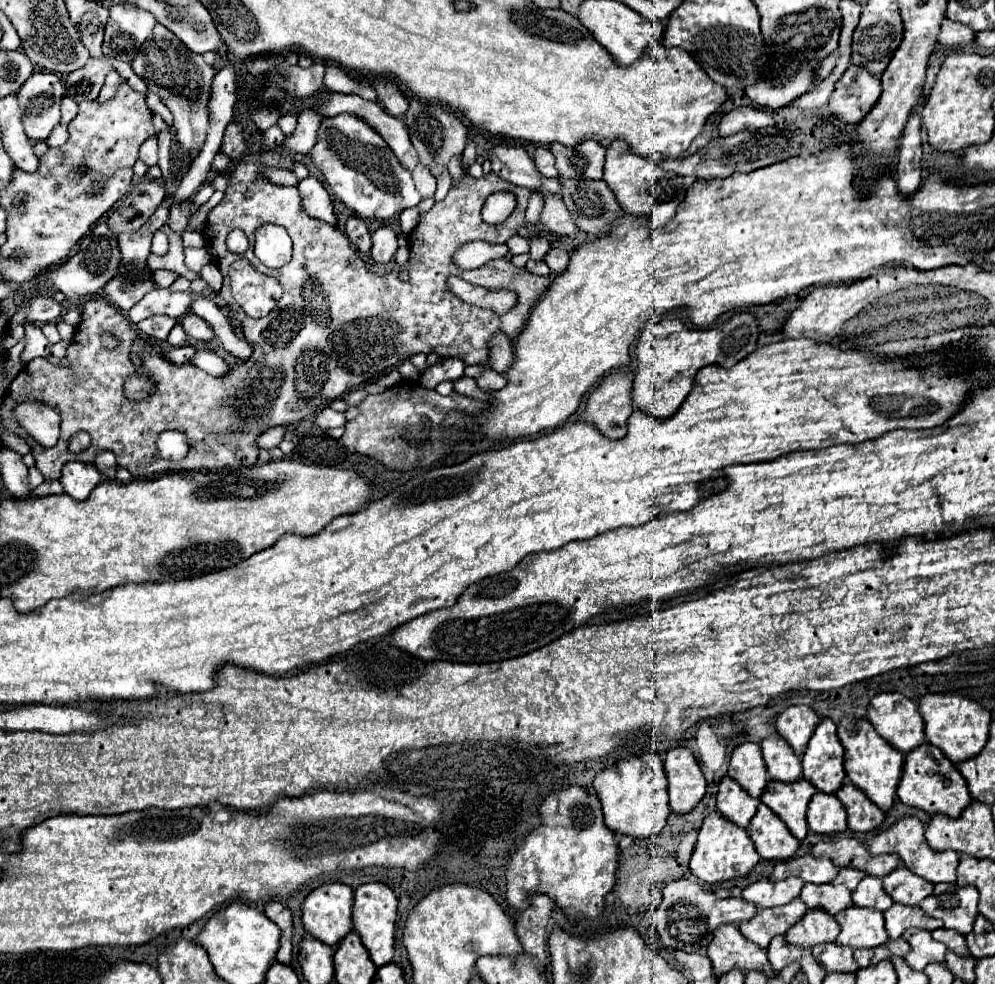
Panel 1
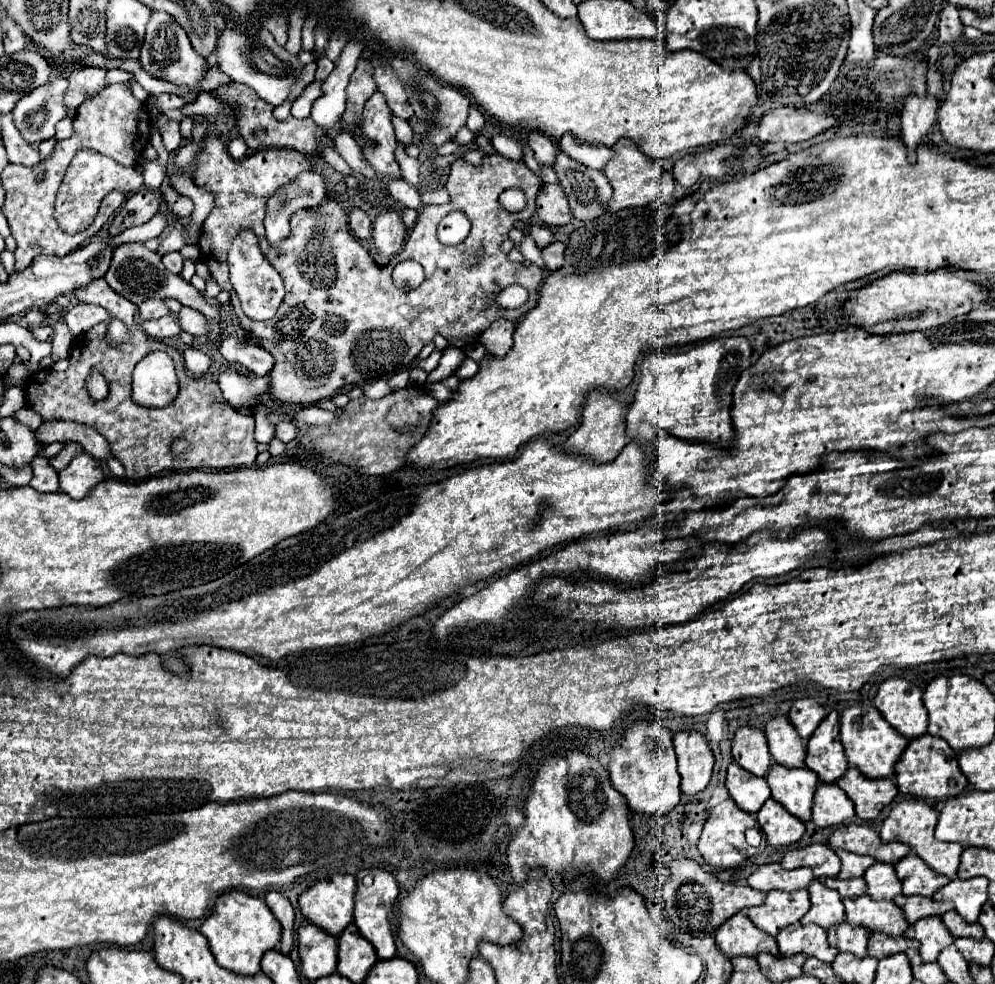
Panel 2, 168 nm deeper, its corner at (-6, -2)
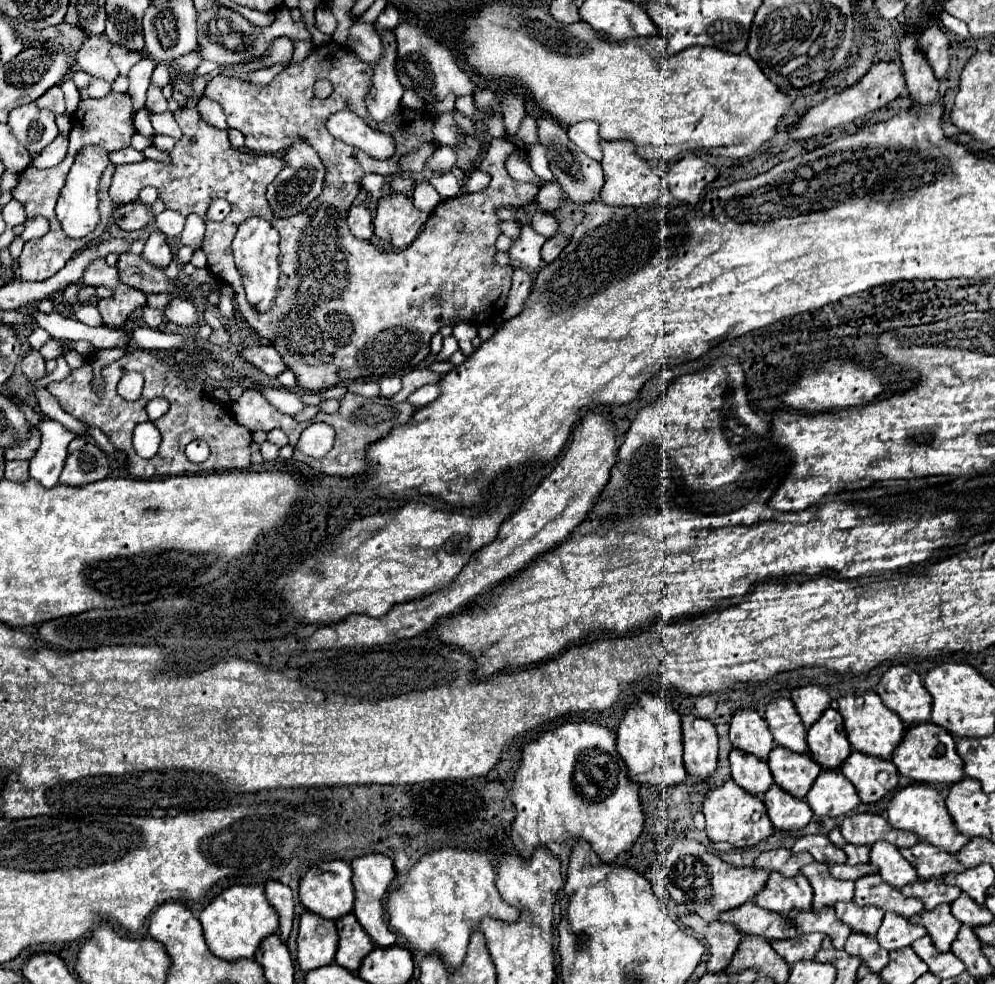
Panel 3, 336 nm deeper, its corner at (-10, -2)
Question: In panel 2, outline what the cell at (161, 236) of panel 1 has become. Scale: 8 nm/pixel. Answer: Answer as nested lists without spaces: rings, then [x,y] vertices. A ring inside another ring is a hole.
[[[172,251],[172,253],[166,253],[166,255],[162,257],[162,263],[164,263],[164,267],[166,267],[170,273],[180,273],[182,263],[184,263],[184,257],[182,257],[178,251]]]

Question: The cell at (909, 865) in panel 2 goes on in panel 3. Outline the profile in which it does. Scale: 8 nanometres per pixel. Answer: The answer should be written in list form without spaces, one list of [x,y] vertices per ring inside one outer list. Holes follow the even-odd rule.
[[[920,841],[918,845],[912,845],[908,849],[900,849],[900,853],[916,867],[918,877],[932,879],[932,877],[942,877],[948,871],[964,871],[964,865],[958,863],[956,857],[950,853],[944,853],[944,849],[936,849],[934,845],[928,845]]]

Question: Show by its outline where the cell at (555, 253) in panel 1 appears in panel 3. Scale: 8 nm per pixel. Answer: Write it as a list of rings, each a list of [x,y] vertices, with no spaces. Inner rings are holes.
[[[562,233],[550,237],[550,239],[544,243],[544,247],[542,247],[542,259],[544,259],[546,263],[552,263],[566,245],[568,245],[568,239],[566,239]]]

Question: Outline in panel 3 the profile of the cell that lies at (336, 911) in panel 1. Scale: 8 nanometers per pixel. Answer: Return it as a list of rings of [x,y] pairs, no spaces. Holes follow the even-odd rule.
[[[334,859],[308,869],[300,879],[300,901],[308,911],[332,921],[350,913],[354,907],[350,865]]]

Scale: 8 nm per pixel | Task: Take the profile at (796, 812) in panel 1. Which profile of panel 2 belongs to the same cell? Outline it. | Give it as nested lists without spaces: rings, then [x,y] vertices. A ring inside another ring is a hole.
[[[772,765],[766,783],[772,791],[772,799],[778,801],[788,813],[794,813],[802,823],[812,817],[814,791],[818,787],[818,777],[810,769],[784,769]]]

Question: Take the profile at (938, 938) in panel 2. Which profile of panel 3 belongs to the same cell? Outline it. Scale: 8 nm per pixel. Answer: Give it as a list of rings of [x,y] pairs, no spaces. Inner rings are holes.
[[[940,905],[932,911],[922,911],[918,917],[918,923],[922,923],[928,929],[928,935],[932,937],[936,949],[948,951],[952,941],[958,935],[960,921],[956,921],[950,913],[950,905]]]

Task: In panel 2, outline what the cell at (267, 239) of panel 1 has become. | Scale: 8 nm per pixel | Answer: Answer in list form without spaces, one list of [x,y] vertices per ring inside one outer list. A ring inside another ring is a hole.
[[[306,171],[296,177],[294,183],[288,183],[278,189],[268,201],[268,213],[264,219],[266,239],[270,245],[278,245],[290,235],[290,215],[296,209],[318,207],[328,199],[326,183],[320,173]]]

